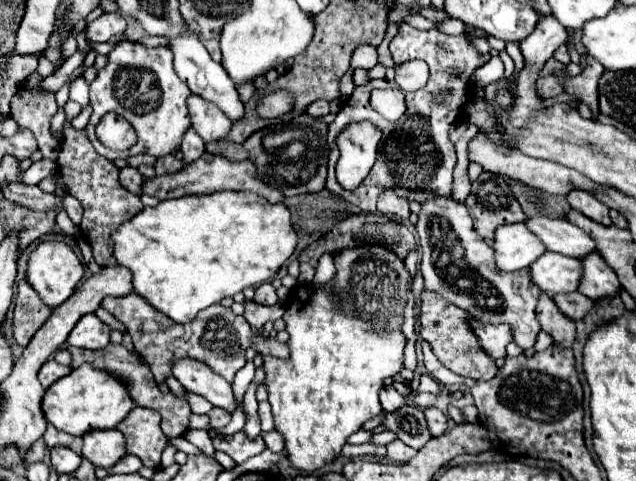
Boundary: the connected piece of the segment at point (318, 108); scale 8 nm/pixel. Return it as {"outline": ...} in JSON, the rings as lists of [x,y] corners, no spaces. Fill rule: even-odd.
{"outline":[[[324,99],[316,101],[316,103],[312,103],[312,105],[306,107],[306,113],[312,115],[312,117],[324,117],[324,115],[330,113],[330,103],[324,101]]]}

